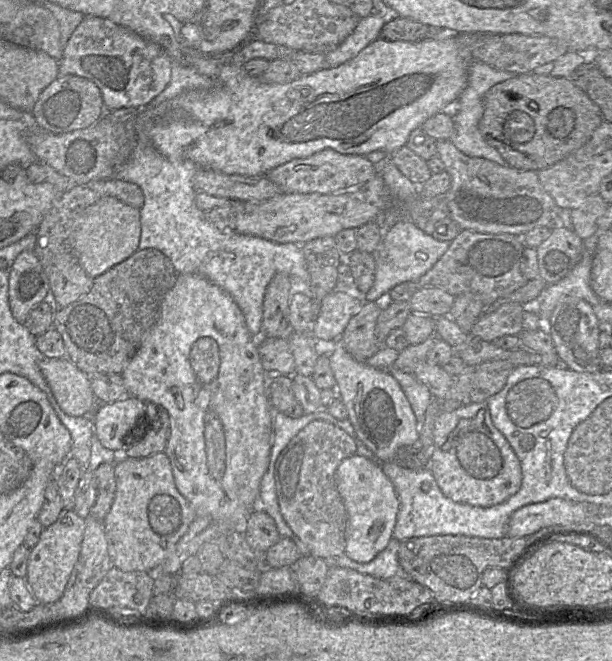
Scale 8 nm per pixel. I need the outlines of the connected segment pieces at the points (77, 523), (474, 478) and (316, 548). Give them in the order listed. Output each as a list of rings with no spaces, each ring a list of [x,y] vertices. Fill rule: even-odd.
[[[63,509],[58,519],[50,526],[43,528],[38,543],[30,550],[26,583],[41,605],[50,605],[58,601],[64,593],[70,574],[79,558],[85,519],[73,510]]]
[[[486,401],[439,412],[434,422],[429,470],[446,497],[479,507],[504,502],[518,492],[522,482],[519,459],[494,426]]]
[[[314,420],[288,443],[277,458],[274,477],[281,514],[310,555],[336,558],[345,551],[347,512],[336,487],[335,472],[341,461],[355,455],[356,451],[354,440],[343,429],[326,421]]]

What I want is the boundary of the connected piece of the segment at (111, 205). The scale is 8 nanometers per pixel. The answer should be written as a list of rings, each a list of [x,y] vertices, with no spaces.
[[[107,196],[78,214],[70,228],[69,245],[80,266],[94,279],[136,252],[140,235],[140,209]]]

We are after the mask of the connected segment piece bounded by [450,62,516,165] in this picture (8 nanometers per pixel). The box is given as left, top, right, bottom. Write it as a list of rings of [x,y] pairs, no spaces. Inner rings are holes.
[[[472,62],[468,69],[467,83],[458,97],[459,110],[452,117],[454,123],[454,134],[450,141],[463,154],[469,157],[484,158],[500,165],[505,165],[505,161],[500,153],[490,146],[482,137],[478,125],[483,115],[483,98],[487,91],[493,86],[512,78],[516,74],[498,70],[483,62]]]

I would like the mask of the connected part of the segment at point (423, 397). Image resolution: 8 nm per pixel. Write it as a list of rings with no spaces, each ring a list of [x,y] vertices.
[[[393,367],[388,368],[388,371],[402,387],[420,426],[424,422],[426,409],[433,399],[431,392],[412,373],[405,373]]]

